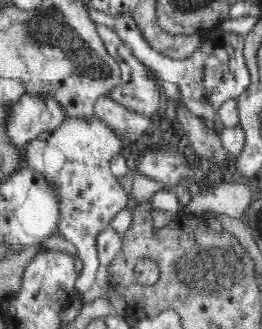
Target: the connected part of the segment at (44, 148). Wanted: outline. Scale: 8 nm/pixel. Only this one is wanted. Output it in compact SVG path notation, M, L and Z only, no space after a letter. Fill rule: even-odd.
M94 115L88 119L68 117L62 126L51 131L47 139L30 140L22 148L24 165L40 172L58 191L60 222L57 232L74 244L76 254L82 259L82 270L75 280L78 297L90 290L100 265L95 236L109 226L117 212L126 208L128 194L122 189L120 180L111 173L110 162L114 156L123 155L127 145L120 131Z

